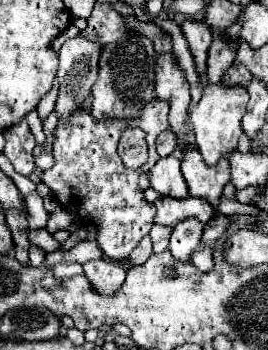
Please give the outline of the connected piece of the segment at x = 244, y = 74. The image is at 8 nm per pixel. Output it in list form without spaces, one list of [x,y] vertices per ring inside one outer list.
[[[230,66],[226,72],[224,72],[224,82],[228,86],[234,86],[234,84],[242,84],[246,86],[250,82],[250,72],[248,68],[242,68],[242,66]]]

